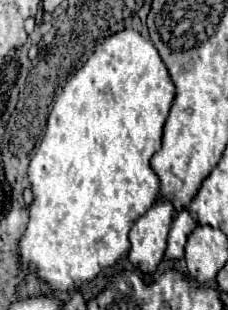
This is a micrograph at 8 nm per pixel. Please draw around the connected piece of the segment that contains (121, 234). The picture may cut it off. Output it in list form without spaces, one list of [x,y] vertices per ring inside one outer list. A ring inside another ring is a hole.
[[[123,29],[119,33],[109,35],[95,49],[95,53],[87,59],[87,63],[65,83],[61,95],[57,97],[57,101],[53,105],[53,111],[49,113],[47,131],[45,131],[45,135],[41,139],[41,145],[39,145],[37,153],[33,155],[31,163],[29,163],[29,181],[31,181],[31,189],[35,193],[35,203],[29,209],[27,233],[19,241],[21,259],[25,263],[35,263],[39,277],[45,279],[53,289],[69,291],[73,287],[83,287],[87,281],[95,279],[105,267],[115,265],[117,259],[129,251],[129,247],[131,247],[131,243],[129,243],[129,229],[131,229],[131,225],[135,223],[137,217],[141,217],[157,201],[157,195],[159,195],[159,185],[161,183],[159,183],[157,173],[151,169],[151,157],[161,149],[163,125],[165,125],[165,119],[167,119],[169,109],[173,105],[173,99],[175,99],[175,85],[173,85],[173,81],[169,77],[169,71],[167,71],[161,55],[157,53],[155,45],[149,39],[141,37],[133,29]]]

